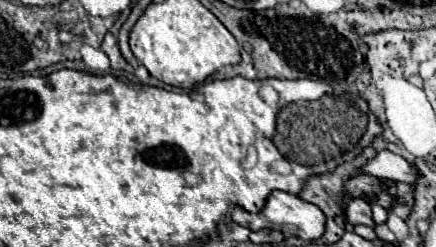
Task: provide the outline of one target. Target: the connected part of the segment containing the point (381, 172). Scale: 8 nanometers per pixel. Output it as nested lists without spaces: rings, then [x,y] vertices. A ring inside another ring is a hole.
[[[382,150],[376,154],[374,160],[370,160],[364,168],[362,168],[364,174],[370,174],[374,178],[380,178],[380,180],[392,180],[392,182],[398,182],[398,180],[404,180],[404,182],[414,182],[418,172],[414,170],[414,166],[410,166],[404,158],[388,152],[388,150]]]

